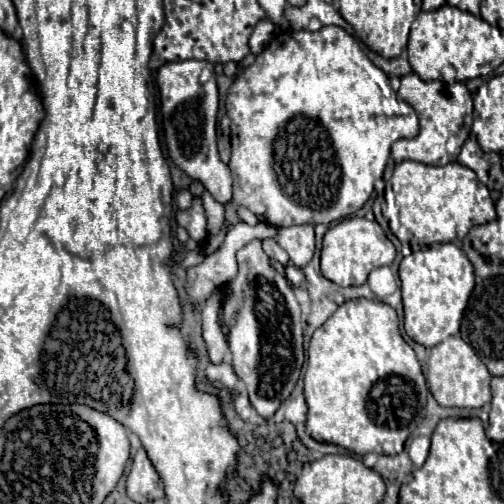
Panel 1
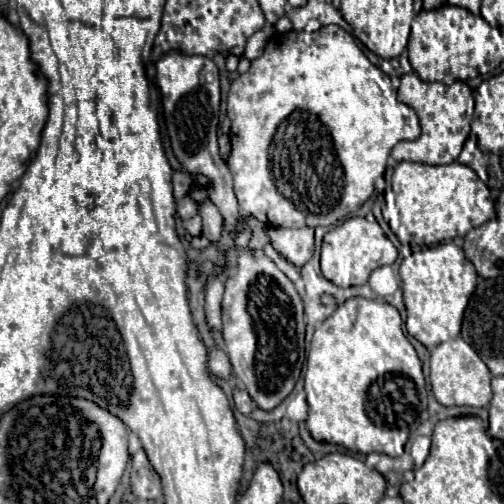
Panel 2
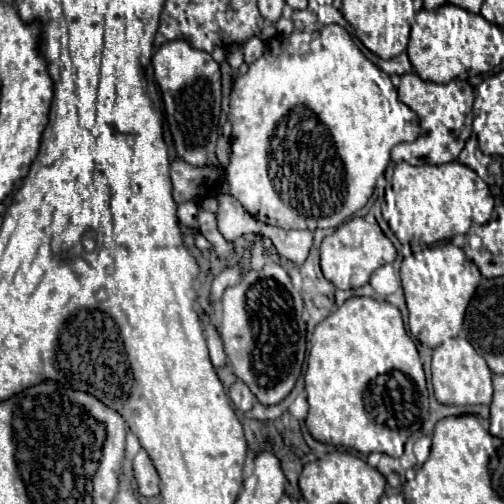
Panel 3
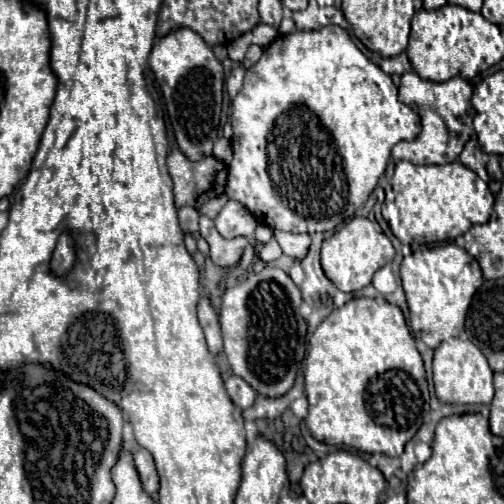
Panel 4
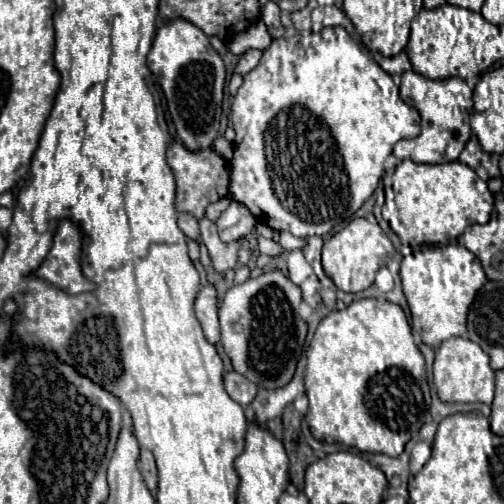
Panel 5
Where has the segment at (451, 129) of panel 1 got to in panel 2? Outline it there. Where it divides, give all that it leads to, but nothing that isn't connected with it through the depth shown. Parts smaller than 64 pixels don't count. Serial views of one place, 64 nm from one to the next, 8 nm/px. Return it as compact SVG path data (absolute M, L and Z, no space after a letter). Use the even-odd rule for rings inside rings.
M414 72L402 76L398 88L398 100L412 106L420 118L422 134L416 140L402 140L392 148L392 158L396 162L422 162L422 164L452 164L458 160L460 150L470 134L470 122L474 112L472 90L464 82L454 82L450 86L442 82L424 82Z

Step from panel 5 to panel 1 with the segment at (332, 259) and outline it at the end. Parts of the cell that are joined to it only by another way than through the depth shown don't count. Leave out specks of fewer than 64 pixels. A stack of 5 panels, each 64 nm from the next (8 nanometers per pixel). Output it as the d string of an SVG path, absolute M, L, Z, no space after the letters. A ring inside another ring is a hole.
M354 216L354 218L346 218L346 220L338 222L336 226L332 226L324 234L320 269L328 280L332 280L334 284L338 284L342 288L360 286L360 284L366 282L370 270L374 270L378 266L390 266L394 262L394 258L396 258L396 248L386 238L380 224L376 220L372 222L372 220Z

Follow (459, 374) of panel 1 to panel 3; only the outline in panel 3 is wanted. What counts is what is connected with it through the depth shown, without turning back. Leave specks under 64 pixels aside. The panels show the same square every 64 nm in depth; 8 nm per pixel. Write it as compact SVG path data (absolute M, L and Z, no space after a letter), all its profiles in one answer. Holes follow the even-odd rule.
M450 338L432 352L432 386L440 404L490 404L492 372L486 360L464 338Z

